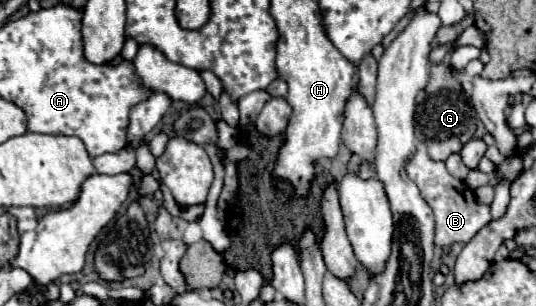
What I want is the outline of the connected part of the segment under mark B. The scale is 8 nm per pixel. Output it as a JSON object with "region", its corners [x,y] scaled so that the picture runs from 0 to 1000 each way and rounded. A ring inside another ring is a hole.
{"region":[[[793,471],[778,477],[771,523],[759,536],[759,575],[782,608],[785,641],[812,693],[812,797],[815,804],[838,804],[849,791],[871,797],[901,739],[909,739],[920,719],[912,673],[894,667],[879,614],[871,614],[864,595],[838,575],[826,529],[808,529],[797,510]]]}

